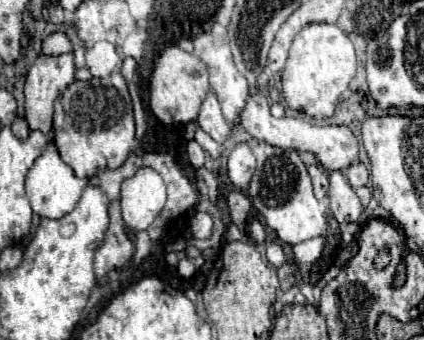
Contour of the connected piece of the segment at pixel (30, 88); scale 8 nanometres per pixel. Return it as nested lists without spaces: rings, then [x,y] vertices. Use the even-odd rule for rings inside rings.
[[[65,53],[59,57],[45,57],[39,55],[33,65],[29,67],[27,79],[25,79],[25,119],[29,123],[31,131],[41,131],[45,135],[51,133],[53,127],[53,101],[55,97],[65,91],[67,85],[73,83],[73,73],[75,73],[75,65],[73,65],[73,53]]]

